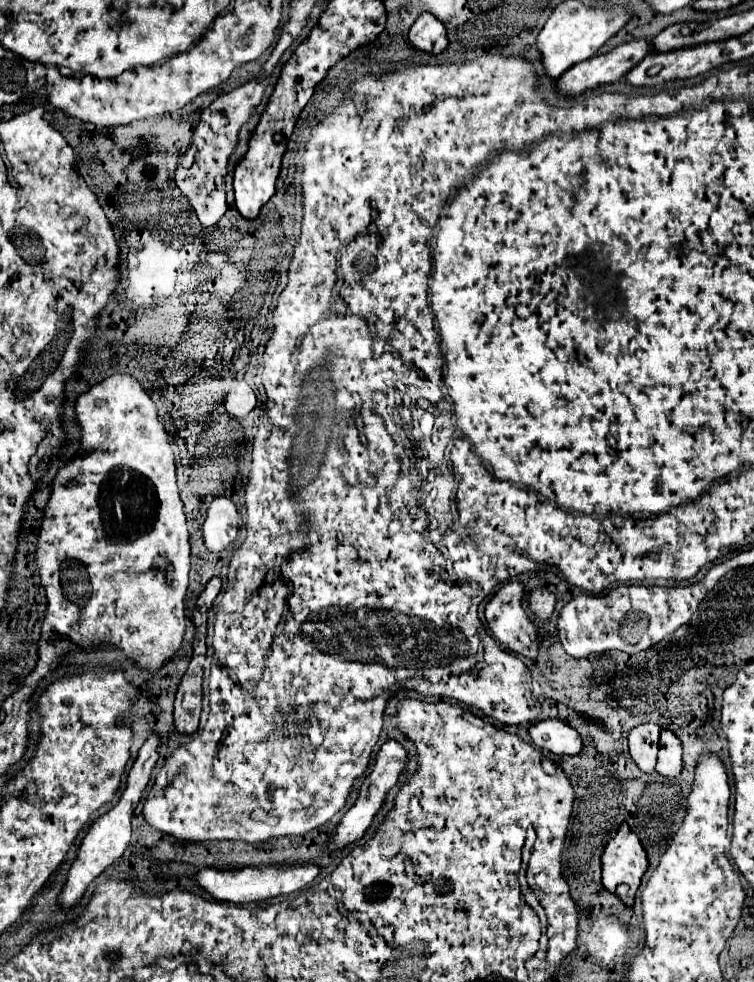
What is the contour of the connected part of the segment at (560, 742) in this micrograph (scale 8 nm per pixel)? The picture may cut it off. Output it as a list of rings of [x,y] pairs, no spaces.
[[[548,718],[532,724],[530,738],[534,746],[558,756],[576,756],[582,752],[580,734],[572,726],[556,718]]]

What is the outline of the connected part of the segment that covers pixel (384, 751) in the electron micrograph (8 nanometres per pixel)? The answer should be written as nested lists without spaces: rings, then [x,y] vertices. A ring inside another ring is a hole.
[[[388,740],[388,742],[384,742],[384,744],[380,746],[380,750],[378,750],[378,754],[376,754],[376,758],[374,758],[374,764],[370,766],[370,772],[368,772],[366,778],[364,778],[364,784],[360,786],[360,792],[358,792],[358,798],[356,798],[354,806],[352,806],[352,808],[342,816],[342,820],[338,822],[338,826],[336,826],[336,830],[334,830],[334,838],[328,842],[326,850],[330,850],[330,852],[342,850],[342,848],[346,848],[348,844],[352,844],[352,842],[356,842],[356,840],[360,840],[360,838],[364,836],[364,832],[366,832],[368,826],[372,824],[374,814],[376,814],[376,812],[380,810],[380,806],[382,806],[384,794],[396,784],[398,774],[400,774],[402,768],[404,768],[404,762],[406,762],[406,750],[404,750],[396,740]]]

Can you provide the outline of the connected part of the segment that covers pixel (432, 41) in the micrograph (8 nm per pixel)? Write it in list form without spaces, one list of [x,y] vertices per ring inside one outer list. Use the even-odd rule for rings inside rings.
[[[422,14],[408,32],[408,44],[414,50],[440,54],[448,46],[446,28],[432,14]]]

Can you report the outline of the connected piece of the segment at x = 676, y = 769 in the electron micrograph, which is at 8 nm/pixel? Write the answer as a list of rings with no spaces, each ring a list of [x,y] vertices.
[[[664,728],[660,734],[656,772],[662,774],[664,778],[678,778],[682,774],[682,742],[668,728]]]

